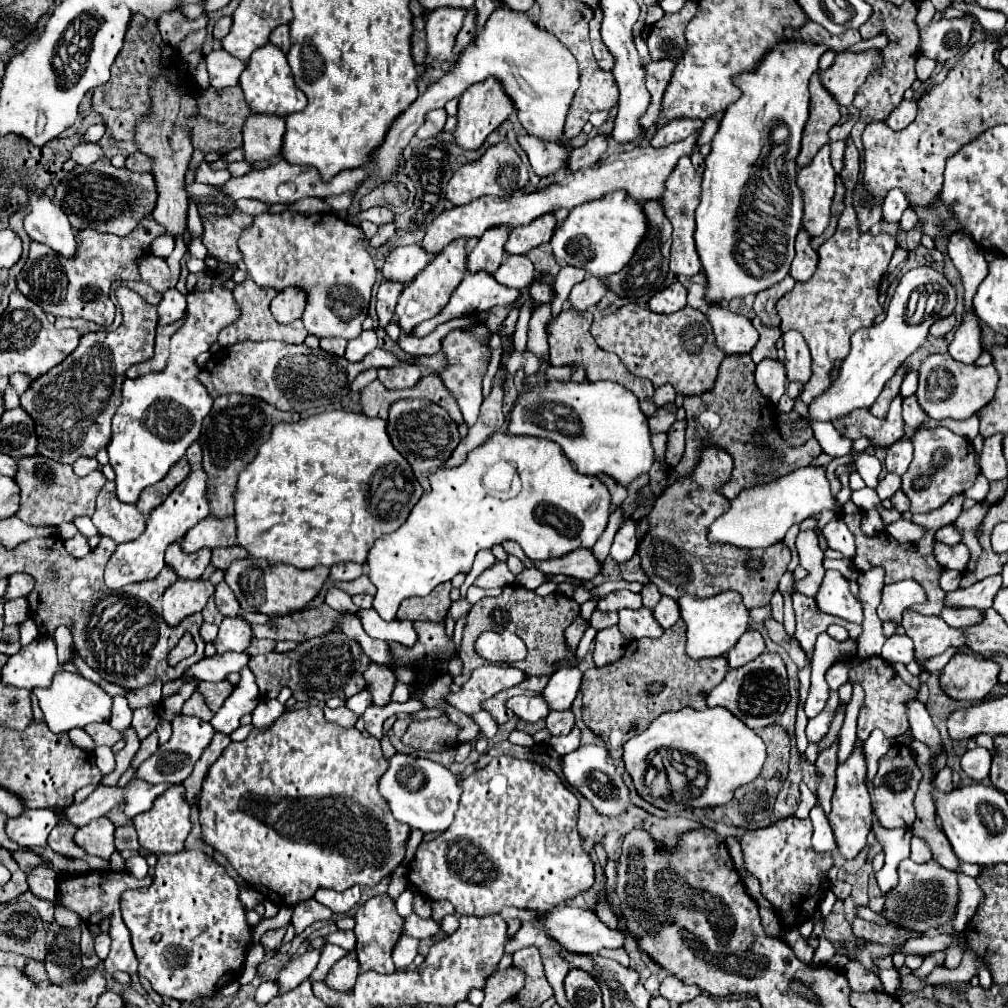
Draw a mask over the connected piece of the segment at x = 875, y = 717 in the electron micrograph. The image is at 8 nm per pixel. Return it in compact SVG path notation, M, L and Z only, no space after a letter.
M865 657L857 659L849 669L849 683L861 683L865 691L865 701L857 717L857 739L865 741L873 729L881 729L887 737L899 737L909 729L907 721L907 703L917 695L913 687L909 687L893 667L881 657Z

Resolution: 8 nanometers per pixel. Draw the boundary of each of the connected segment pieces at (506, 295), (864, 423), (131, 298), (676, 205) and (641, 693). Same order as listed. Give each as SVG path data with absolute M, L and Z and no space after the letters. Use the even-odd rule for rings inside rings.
M473 273L465 275L461 285L453 291L451 301L439 313L433 321L425 321L417 333L411 333L413 337L423 337L431 333L439 323L451 321L455 317L465 317L471 313L483 313L489 311L495 305L507 305L513 303L521 295L518 289L509 289L505 285L499 285L489 273Z
M895 397L889 407L889 415L885 419L873 417L867 409L855 409L847 417L833 421L835 429L847 439L867 437L873 447L891 447L897 443L901 433L901 397Z
M123 285L115 289L115 297L123 313L121 327L109 333L99 331L83 335L79 347L71 355L45 375L37 377L21 395L21 407L35 423L37 455L41 457L71 465L79 457L95 457L99 449L107 447L111 437L109 421L121 399L125 371L131 365L153 357L157 307L145 303L137 293Z
M685 155L677 161L675 169L665 183L665 191L659 198L666 217L673 226L672 245L670 249L669 269L679 275L693 277L701 271L701 265L697 261L697 251L693 245L693 233L695 233L695 209L699 205L701 195L701 175L691 165L691 159Z
M677 621L677 625L663 631L657 639L631 641L621 661L583 673L583 723L607 743L607 751L613 759L621 759L623 743L645 731L661 713L679 711L683 707L705 709L705 697L723 681L725 673L725 657L701 661L689 661L689 657L685 657L685 625ZM613 735L619 735L621 741L611 743L609 739Z

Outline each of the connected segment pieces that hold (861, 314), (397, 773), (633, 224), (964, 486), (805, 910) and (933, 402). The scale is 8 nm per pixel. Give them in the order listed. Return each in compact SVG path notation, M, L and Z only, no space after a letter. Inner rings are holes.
M847 137L847 149L843 157L843 171L839 177L845 183L845 209L839 217L837 231L831 239L827 239L819 247L819 263L817 273L805 281L797 283L789 293L785 293L777 301L777 313L781 317L781 331L799 331L811 351L813 359L813 375L803 385L803 391L799 399L809 405L813 399L817 399L821 393L825 393L831 385L829 381L829 369L835 365L835 361L843 361L849 353L849 339L851 335L861 327L871 327L873 319L883 311L879 305L879 283L881 277L891 261L891 255L895 251L895 237L887 233L879 235L861 235L857 231L857 215L851 207L851 189L857 183L859 175L859 151L853 145L853 139Z
M397 753L389 759L389 769L379 781L379 791L389 803L391 813L397 821L407 823L411 829L419 829L421 833L443 833L455 819L455 811L461 797L459 779L463 779L465 774L471 775L476 770L475 764L472 764L463 773L453 775L447 767L429 759Z
M625 191L607 193L601 199L587 201L575 207L567 221L561 223L551 237L553 257L561 263L585 269L595 277L607 277L621 271L633 257L635 249L647 233L647 219L643 207Z
M931 427L931 429L919 429L913 439L913 461L909 465L909 471L903 475L903 493L909 497L911 513L929 513L933 509L939 509L945 505L953 495L959 495L967 491L975 477L979 475L979 469L975 465L975 449L971 441L965 437L955 435L947 427Z
M785 817L769 827L745 831L741 841L745 869L761 883L761 895L773 905L775 915L783 929L799 927L819 911L819 903L825 897L825 877L833 867L833 855L829 851L815 851L811 845L813 825L811 819Z
M935 353L921 361L919 369L919 387L917 387L917 403L931 419L969 419L975 415L981 407L985 407L997 389L999 375L993 369L993 365L987 367L975 367L975 365L961 365L959 361L953 361L947 353Z

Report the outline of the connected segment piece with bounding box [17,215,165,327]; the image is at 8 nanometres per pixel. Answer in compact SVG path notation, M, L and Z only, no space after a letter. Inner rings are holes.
M147 215L141 225L125 237L97 233L93 229L77 231L77 253L73 257L63 257L61 253L53 253L51 247L31 241L29 257L17 275L17 289L35 301L45 313L55 317L81 317L109 327L113 323L113 301L109 299L111 285L115 281L141 281L137 261L149 255L151 243L157 235L165 235L165 227L159 225L153 215ZM65 275L69 279L67 287Z

